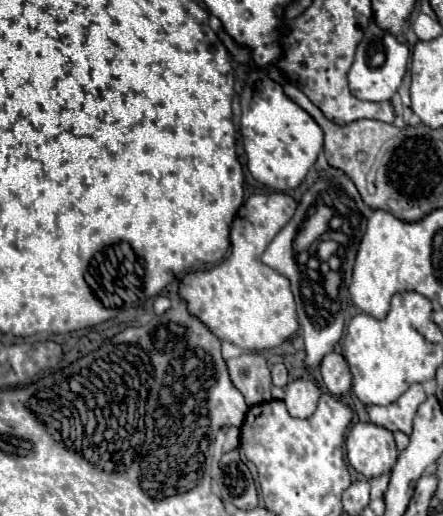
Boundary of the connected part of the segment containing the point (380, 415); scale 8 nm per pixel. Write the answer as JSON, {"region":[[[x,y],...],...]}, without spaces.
{"region":[[[413,383],[395,403],[385,405],[385,407],[377,407],[371,405],[367,409],[371,423],[385,427],[389,431],[403,431],[407,435],[411,435],[411,425],[413,425],[413,417],[417,413],[417,407],[427,399],[425,389],[421,383]]]}

